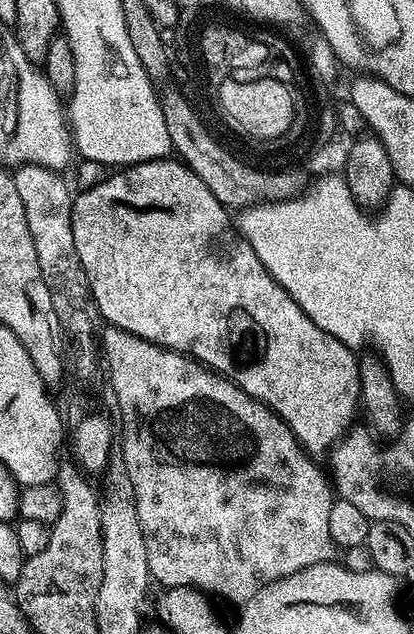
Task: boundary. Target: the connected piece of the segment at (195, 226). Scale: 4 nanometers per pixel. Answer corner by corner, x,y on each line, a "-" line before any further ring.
167,156
127,166
111,173
110,178
104,180
104,184
96,184
96,188
81,191
73,199
73,203
72,240
76,240
76,252
80,252
80,264
84,264
91,294
102,314
103,323
118,326
124,332
140,336
152,344
164,347
165,350
187,355
235,382
241,390
248,392
248,396
252,396
257,402
263,402
270,410
275,410
288,424
303,450
311,456
329,455
346,438
348,431
355,425
354,417
359,417
362,397
359,359
355,351
336,340
336,336
324,332
324,328
312,324
312,320
302,311
300,304
296,304
296,300
292,300
292,296
288,296
283,286
266,271
252,244
248,244
248,240
242,237
237,225
232,221
231,211
222,206
220,200
212,196
212,192
208,192
208,184
204,184
204,180
200,180
200,176
196,176
196,172
192,172
185,162

